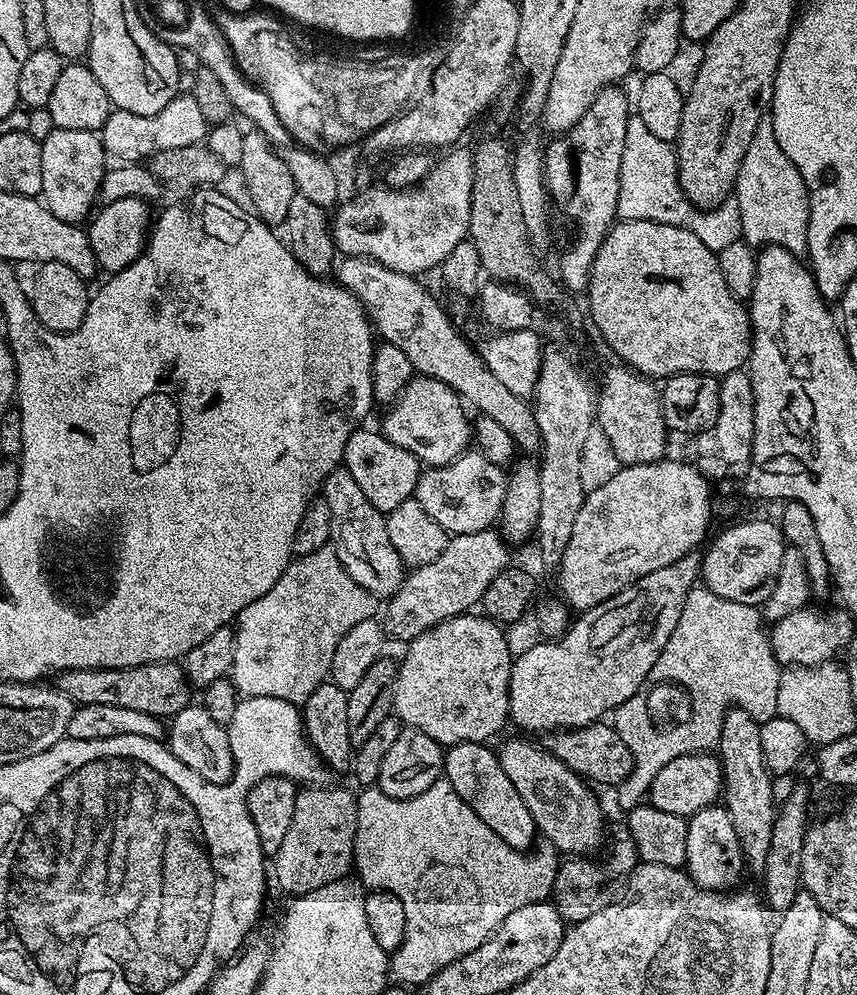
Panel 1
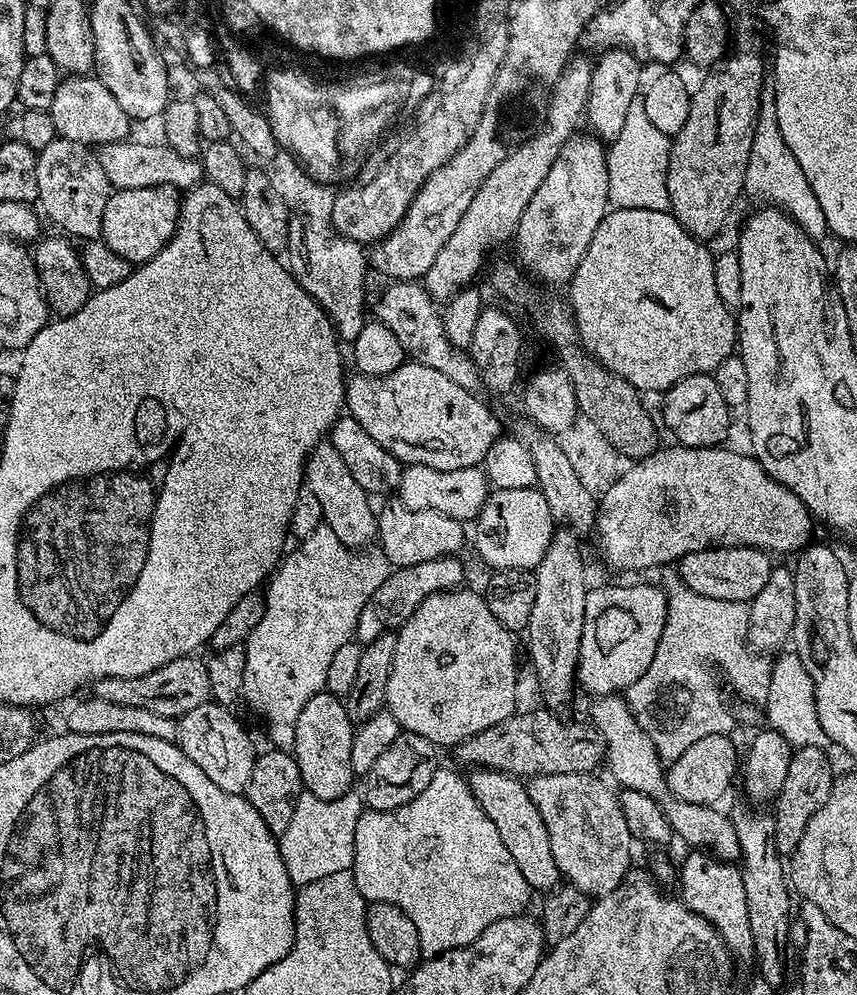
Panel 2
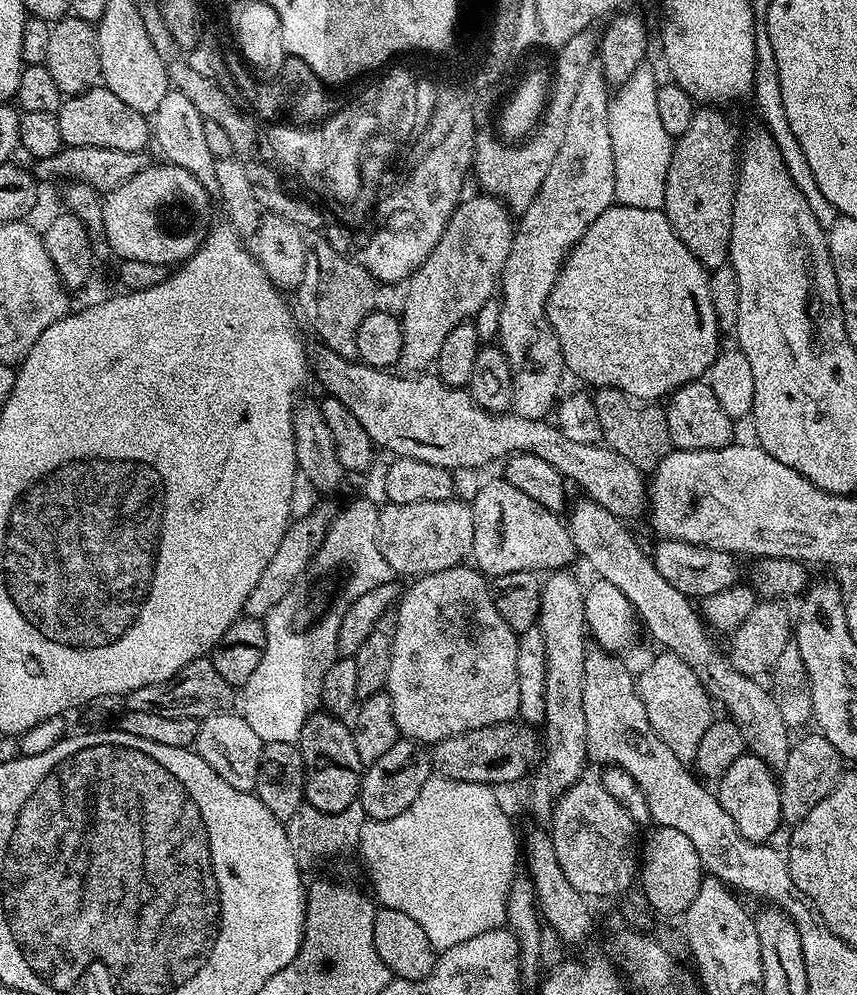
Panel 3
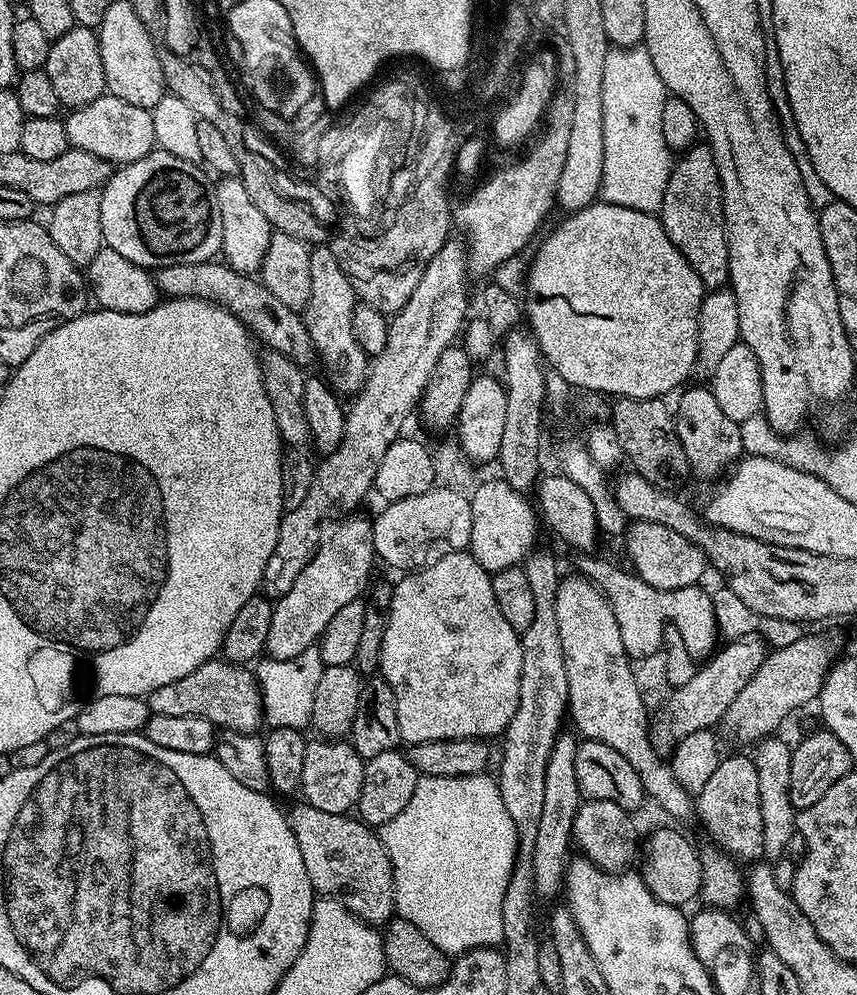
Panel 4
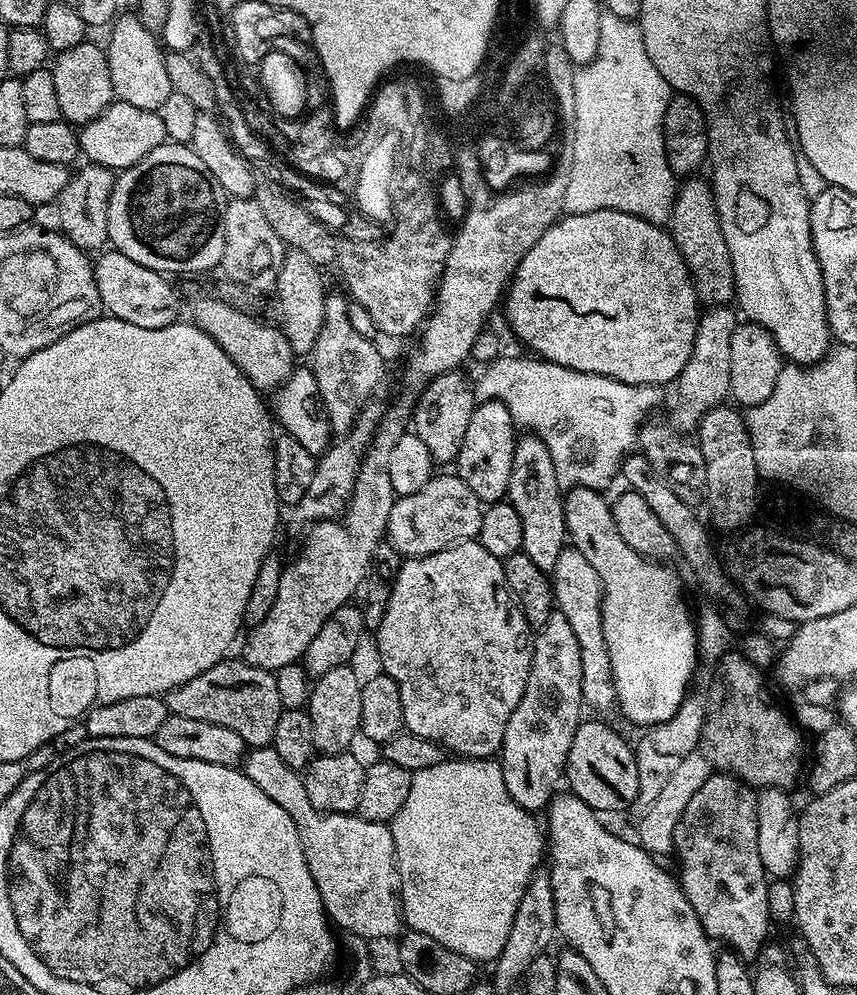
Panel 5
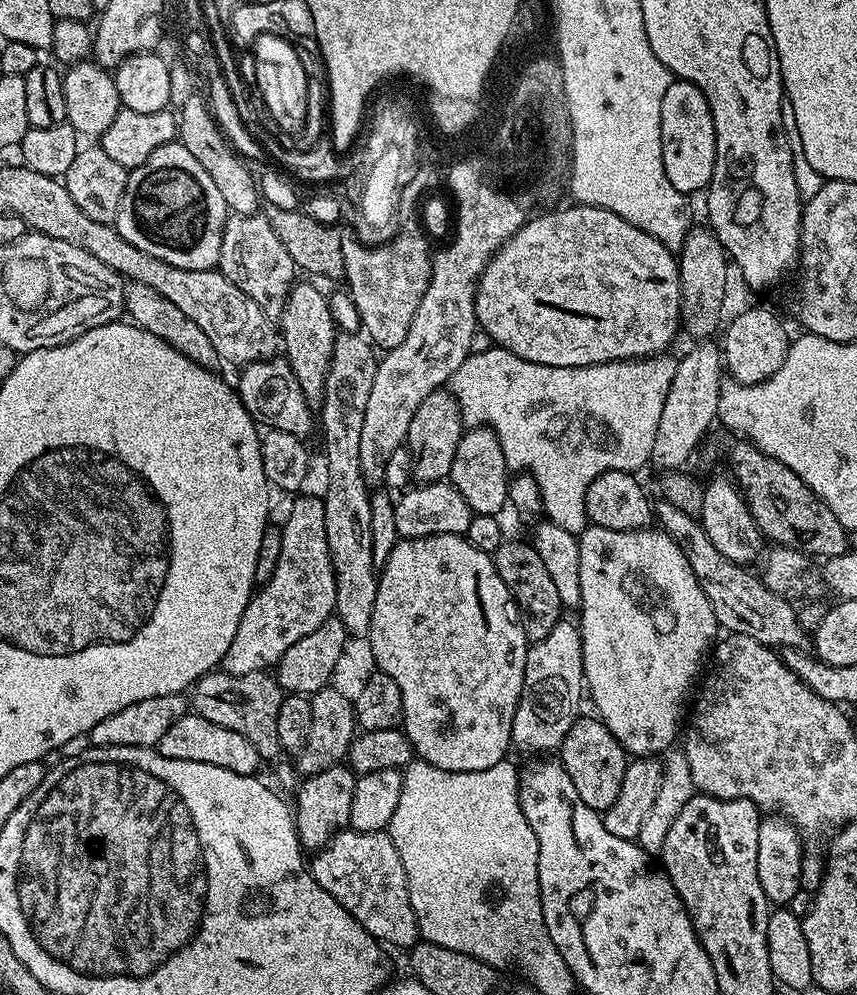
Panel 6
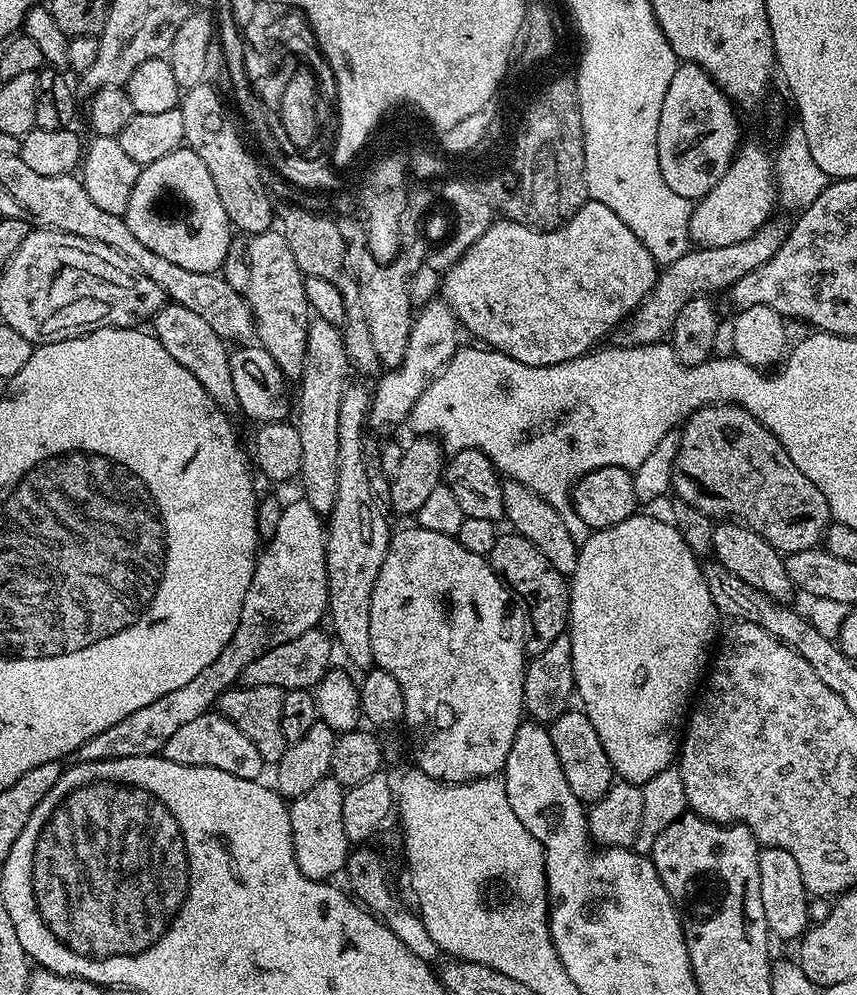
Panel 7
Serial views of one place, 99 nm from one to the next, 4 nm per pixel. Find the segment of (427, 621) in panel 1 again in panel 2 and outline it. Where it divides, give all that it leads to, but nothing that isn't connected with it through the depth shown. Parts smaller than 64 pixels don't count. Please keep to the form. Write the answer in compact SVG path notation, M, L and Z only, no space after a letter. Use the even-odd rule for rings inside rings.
M443 556L434 558L430 562L418 562L418 566L406 566L405 568L392 568L388 573L386 582L374 590L370 602L362 606L362 614L358 614L355 639L361 645L367 645L384 632L398 630L422 606L426 598L435 592L451 592L452 589L461 587L464 580L464 564L456 556Z

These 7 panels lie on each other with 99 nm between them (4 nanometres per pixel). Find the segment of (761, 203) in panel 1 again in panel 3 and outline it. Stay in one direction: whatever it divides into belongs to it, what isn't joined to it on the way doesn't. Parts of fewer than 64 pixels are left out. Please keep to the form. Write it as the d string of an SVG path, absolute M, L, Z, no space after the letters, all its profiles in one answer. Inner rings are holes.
M763 18L757 19L754 26L754 82L751 103L756 103L756 112L764 123L761 125L772 135L790 178L794 178L794 186L798 186L798 190L802 190L802 198L806 198L806 206L810 206L810 211L814 213L814 218L818 218L820 225L828 229L835 222L838 213L830 202L826 202L826 194L818 190L818 182L806 163L806 154L802 154L802 146L798 146L798 138L794 138L794 130L790 130L790 122L786 122L786 106L782 106L782 82L778 82L778 62L769 59L768 64L764 64L764 56L766 60L766 57L771 58L773 54L774 46L770 46L770 34L766 22Z

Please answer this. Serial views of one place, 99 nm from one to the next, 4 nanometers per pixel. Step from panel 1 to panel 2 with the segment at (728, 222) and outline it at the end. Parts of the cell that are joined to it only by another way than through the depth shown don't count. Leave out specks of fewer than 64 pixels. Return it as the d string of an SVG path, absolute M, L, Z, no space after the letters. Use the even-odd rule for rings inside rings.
M637 102L630 106L626 114L626 123L622 126L622 134L611 141L607 149L608 154L608 177L610 178L610 190L608 199L612 208L637 208L638 210L662 210L669 211L668 187L666 186L666 174L668 173L668 149L670 138L657 130L650 118L646 118L646 110L643 103Z

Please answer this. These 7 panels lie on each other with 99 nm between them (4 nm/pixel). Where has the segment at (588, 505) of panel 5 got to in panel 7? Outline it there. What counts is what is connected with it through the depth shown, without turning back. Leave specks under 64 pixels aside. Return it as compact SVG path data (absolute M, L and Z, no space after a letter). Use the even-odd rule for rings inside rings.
M634 514L622 522L609 528L593 531L586 543L579 545L580 553L576 568L570 577L568 589L568 626L566 635L570 638L570 654L572 655L572 673L574 674L575 695L580 696L582 711L590 718L590 726L598 730L598 739L602 742L602 750L606 750L606 758L610 758L612 771L621 781L643 786L654 774L673 767L682 747L682 733L686 727L686 717L693 703L692 691L696 683L701 683L706 672L706 665L710 660L708 647L713 647L718 636L716 619L718 613L714 602L710 598L710 590L704 581L704 569L698 557L691 552L691 548L683 541L682 534L672 522L667 519L659 520L656 516L640 516Z

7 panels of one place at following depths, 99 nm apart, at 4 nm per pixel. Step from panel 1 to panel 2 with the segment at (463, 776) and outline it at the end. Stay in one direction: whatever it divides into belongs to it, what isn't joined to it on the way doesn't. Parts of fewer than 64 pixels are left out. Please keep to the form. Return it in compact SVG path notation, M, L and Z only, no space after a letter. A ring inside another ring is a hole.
M489 768L469 771L466 779L468 789L482 810L486 810L486 818L494 822L506 850L510 850L510 858L518 862L518 870L522 878L526 878L529 889L536 891L537 888L543 894L551 893L561 883L562 877L558 862L554 862L554 853L550 850L550 834L546 834L546 822L542 822L542 814L538 814L538 806L534 806L530 798L527 783L521 777Z

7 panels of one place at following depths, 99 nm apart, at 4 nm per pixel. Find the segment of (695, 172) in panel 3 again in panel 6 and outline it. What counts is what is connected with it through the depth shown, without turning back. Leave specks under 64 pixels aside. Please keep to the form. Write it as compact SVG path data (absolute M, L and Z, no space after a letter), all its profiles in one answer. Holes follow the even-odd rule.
M693 226L688 230L684 244L678 250L680 266L680 322L682 332L696 342L704 342L721 331L724 316L724 295L728 288L730 257L718 242L712 229L707 226Z

